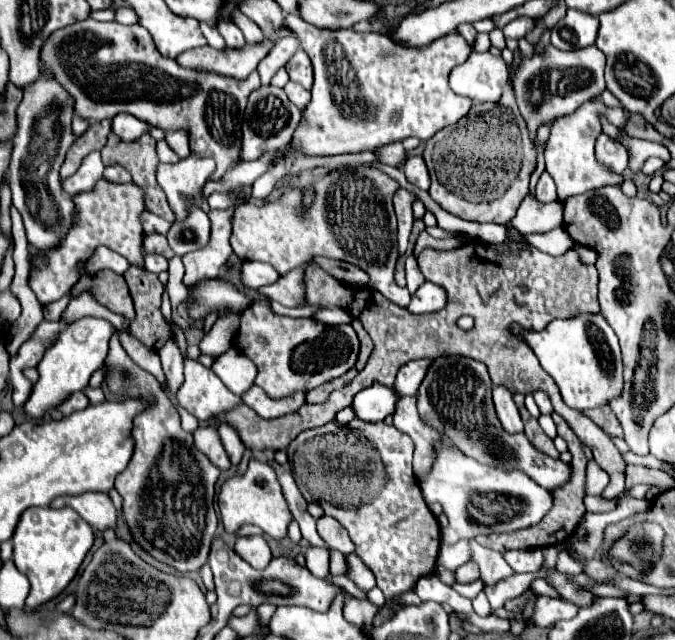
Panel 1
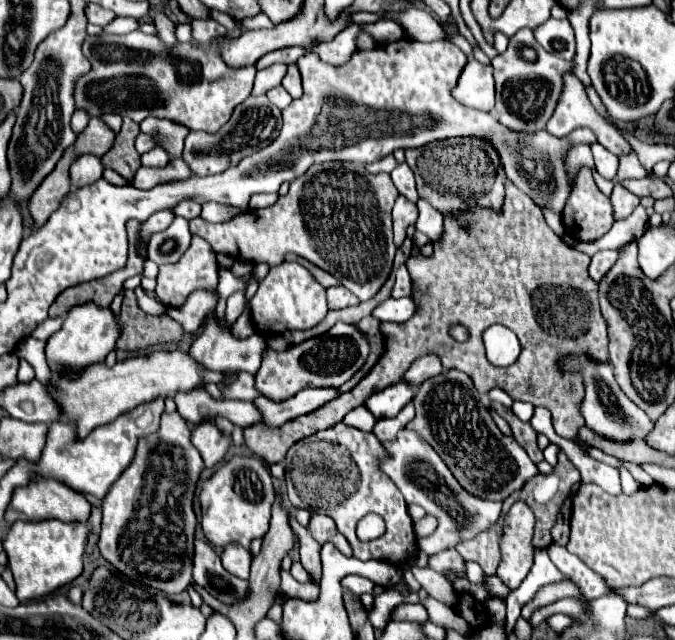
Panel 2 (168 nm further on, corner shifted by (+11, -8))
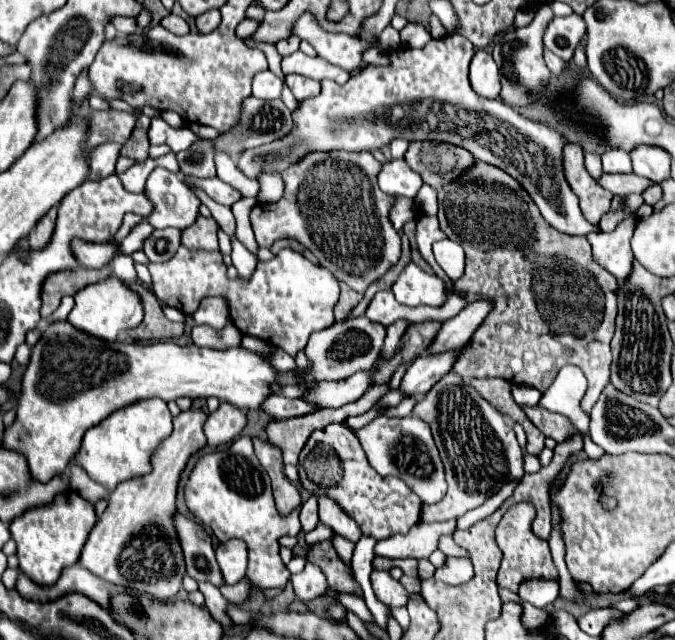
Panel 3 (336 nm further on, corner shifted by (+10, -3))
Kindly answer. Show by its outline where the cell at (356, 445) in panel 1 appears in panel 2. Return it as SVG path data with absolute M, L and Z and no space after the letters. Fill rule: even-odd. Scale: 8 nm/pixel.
M342 422L320 430L318 434L296 442L286 456L288 498L296 508L306 508L310 512L330 516L350 542L358 560L378 558L402 566L414 556L414 552L418 552L418 546L412 518L406 510L406 500L396 484L380 470L382 454L384 448L372 432L362 432ZM370 512L384 518L386 534L370 542L360 542L356 536L356 524Z

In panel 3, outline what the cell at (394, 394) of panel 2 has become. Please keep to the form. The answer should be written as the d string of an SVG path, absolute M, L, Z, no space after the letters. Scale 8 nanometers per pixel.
M457 351L441 353L441 355L421 355L415 363L409 365L399 391L407 397L421 397L425 395L441 375L449 373L453 367L453 359L457 359Z

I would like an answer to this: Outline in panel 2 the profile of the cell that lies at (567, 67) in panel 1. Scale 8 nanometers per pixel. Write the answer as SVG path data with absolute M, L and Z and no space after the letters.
M522 28L514 36L510 36L508 48L492 58L492 68L496 80L496 118L510 130L534 132L542 130L550 120L562 90L562 74L572 70L572 62L548 54L536 42L532 30Z

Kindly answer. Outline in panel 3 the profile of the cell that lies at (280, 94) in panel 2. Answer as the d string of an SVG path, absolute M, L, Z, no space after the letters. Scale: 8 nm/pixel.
M261 71L253 79L253 95L259 99L279 99L283 91L283 79L273 71Z

